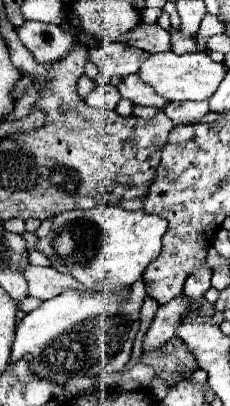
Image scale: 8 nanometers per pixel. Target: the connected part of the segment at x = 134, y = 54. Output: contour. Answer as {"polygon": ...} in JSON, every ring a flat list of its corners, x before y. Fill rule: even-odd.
{"polygon":[[101,42,99,48,91,48,91,60,99,66,101,74,107,76,129,76,139,70,149,52,131,48,121,42]]}

